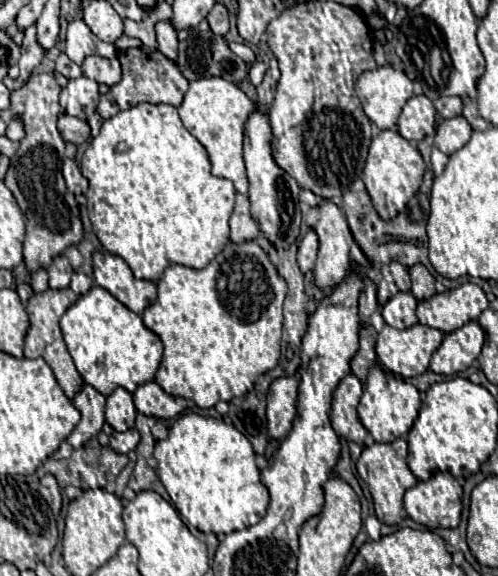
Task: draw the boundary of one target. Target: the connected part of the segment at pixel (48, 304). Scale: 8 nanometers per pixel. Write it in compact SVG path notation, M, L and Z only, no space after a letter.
M47 288L45 292L33 294L25 306L25 310L29 314L29 330L25 336L25 356L27 358L45 358L45 362L53 368L53 374L55 374L59 386L63 388L63 392L69 398L73 398L79 392L83 380L73 364L73 358L67 352L67 346L63 342L63 334L59 330L59 320L75 300L77 300L77 294L71 288L63 288L63 290Z

